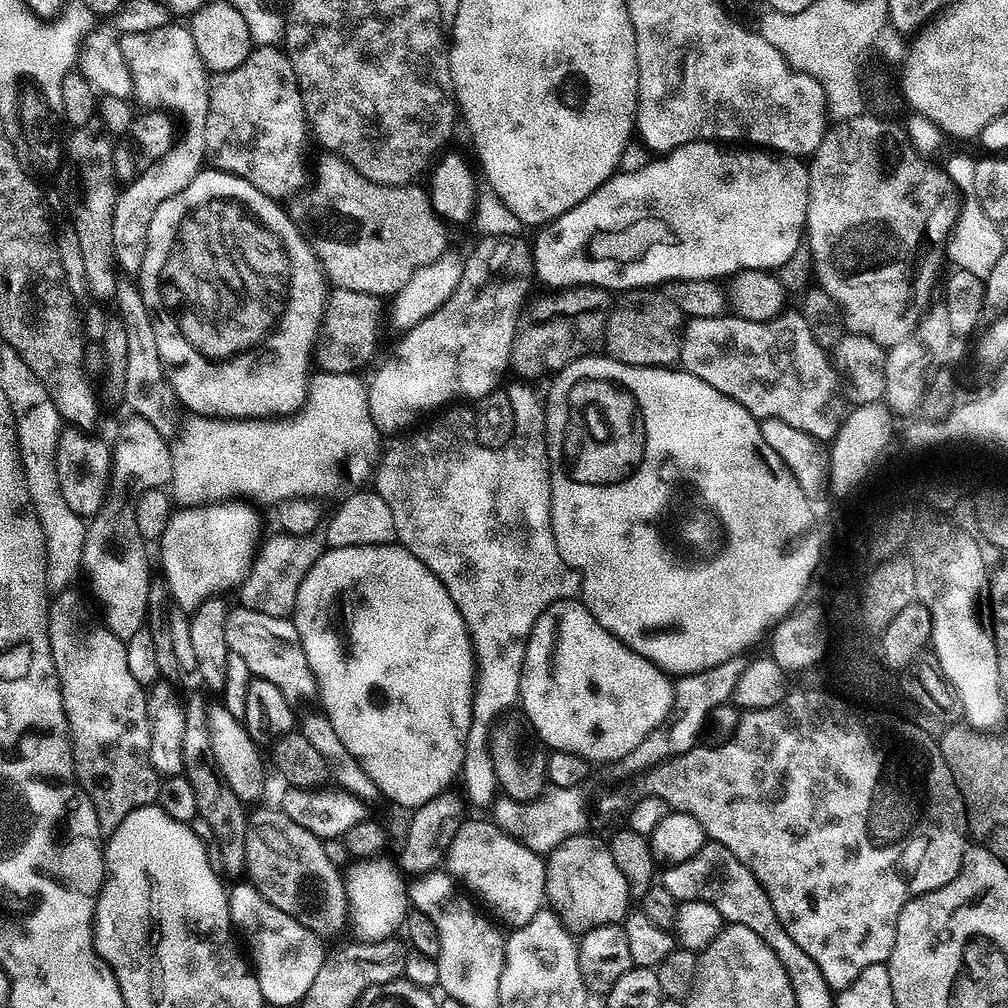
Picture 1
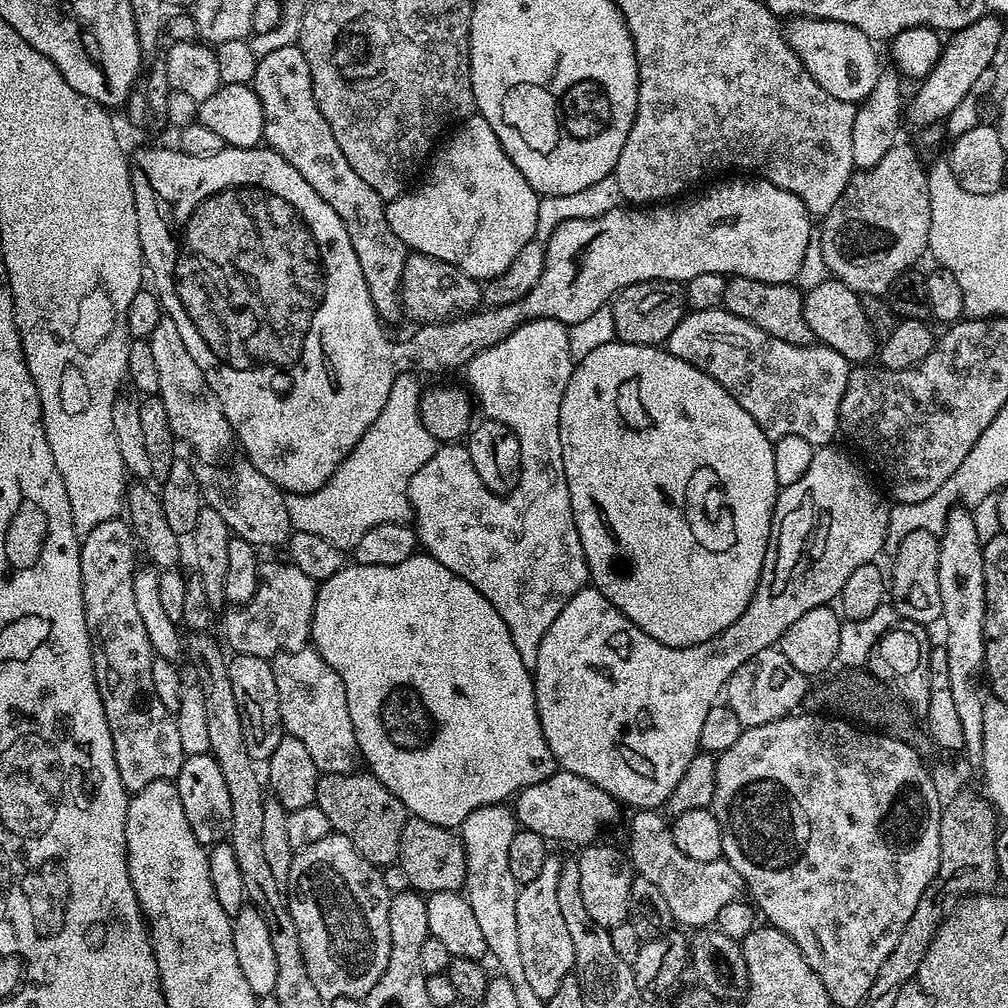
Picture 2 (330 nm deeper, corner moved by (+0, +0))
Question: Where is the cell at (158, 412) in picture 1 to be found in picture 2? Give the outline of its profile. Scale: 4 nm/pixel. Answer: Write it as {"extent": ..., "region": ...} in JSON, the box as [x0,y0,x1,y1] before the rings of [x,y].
{"extent":[195,458,294,549],"region":[[[240,458],[232,469],[219,468],[220,466],[216,462],[200,462],[195,465],[205,505],[222,514],[222,519],[232,530],[233,536],[240,536],[261,549],[287,545],[294,529],[285,493],[246,458]]]}

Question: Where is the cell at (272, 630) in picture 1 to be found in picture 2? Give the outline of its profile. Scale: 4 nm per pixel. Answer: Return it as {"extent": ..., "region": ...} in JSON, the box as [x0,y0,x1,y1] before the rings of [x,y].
{"extent":[270,646,362,774],"region":[[[312,646],[297,652],[280,652],[272,657],[270,663],[274,670],[274,682],[278,682],[285,733],[298,738],[298,742],[306,746],[310,758],[314,758],[314,766],[321,774],[357,771],[362,757],[354,726],[350,722],[346,686],[342,678],[338,678],[338,674]]]}

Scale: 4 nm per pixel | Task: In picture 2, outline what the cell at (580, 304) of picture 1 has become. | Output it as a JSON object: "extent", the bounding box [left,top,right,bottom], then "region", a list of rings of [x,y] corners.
{"extent":[610,280,689,346],"region":[[[647,280],[621,288],[610,307],[619,343],[660,346],[689,311],[688,293],[685,285],[678,280]]]}

